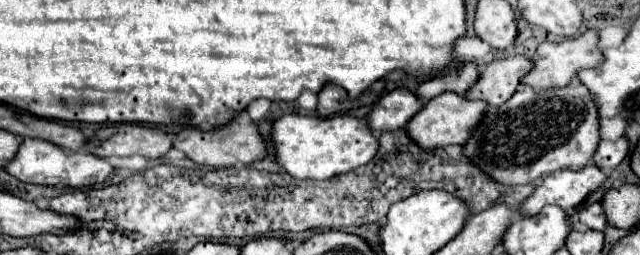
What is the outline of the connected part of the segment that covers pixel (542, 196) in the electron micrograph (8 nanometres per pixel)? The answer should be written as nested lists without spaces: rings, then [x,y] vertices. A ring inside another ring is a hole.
[[[587,165],[579,171],[555,171],[537,185],[533,195],[525,199],[523,215],[535,215],[545,205],[553,203],[565,211],[573,211],[589,193],[597,191],[607,181],[601,167]]]

